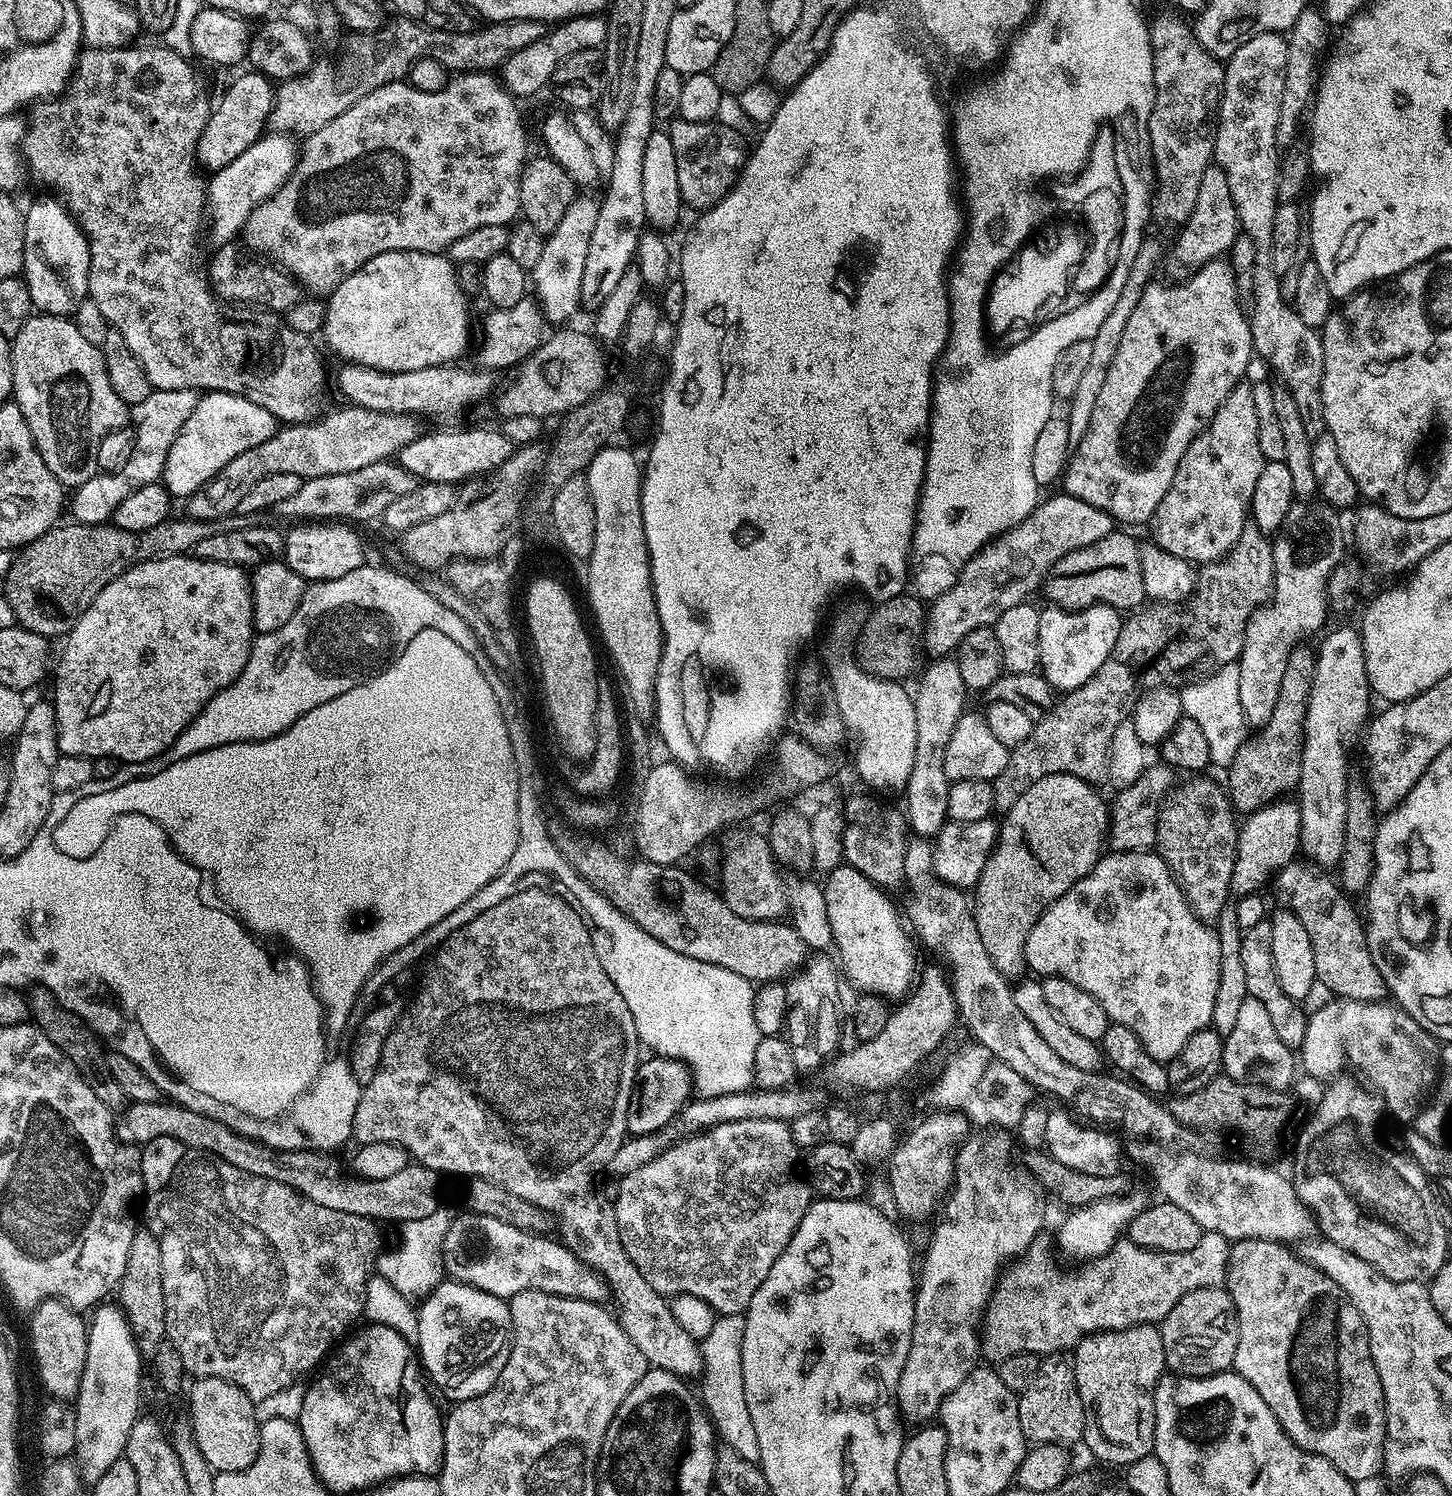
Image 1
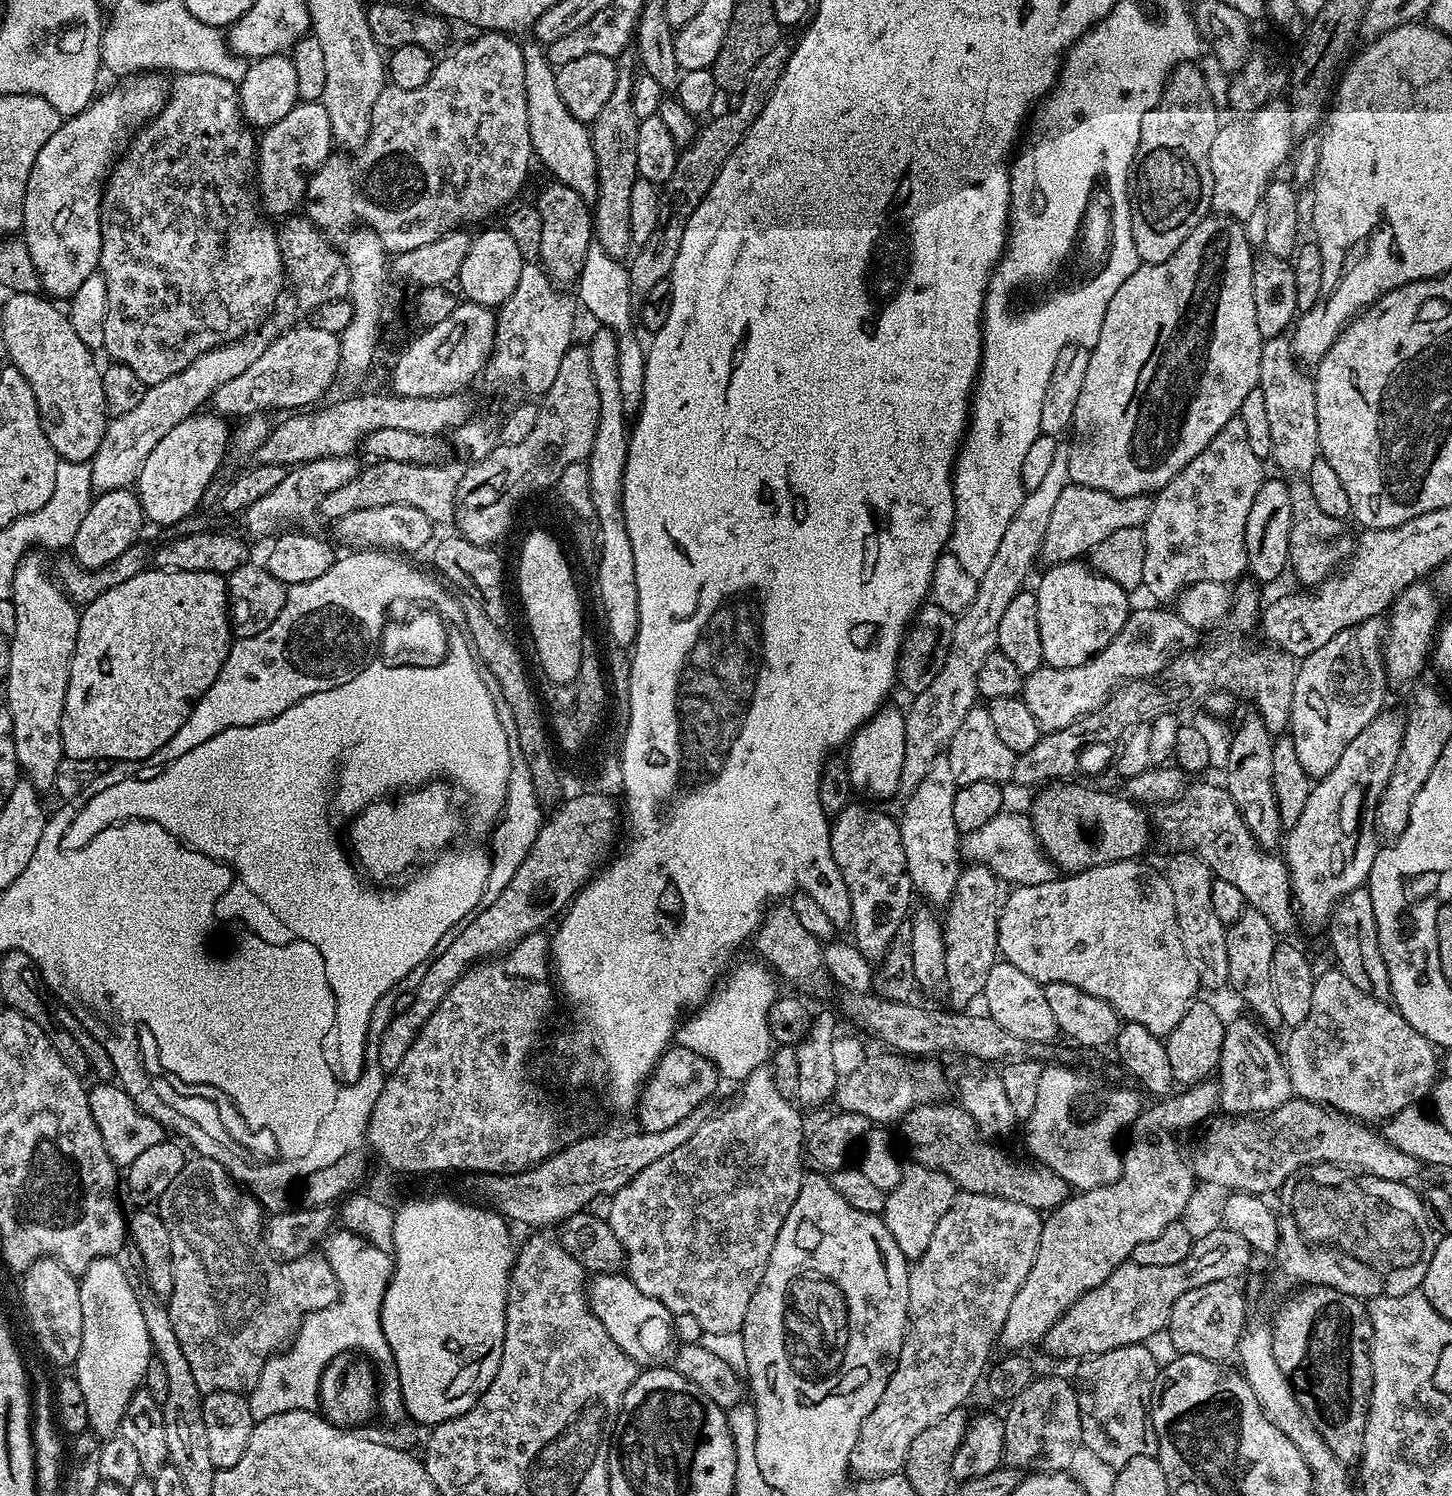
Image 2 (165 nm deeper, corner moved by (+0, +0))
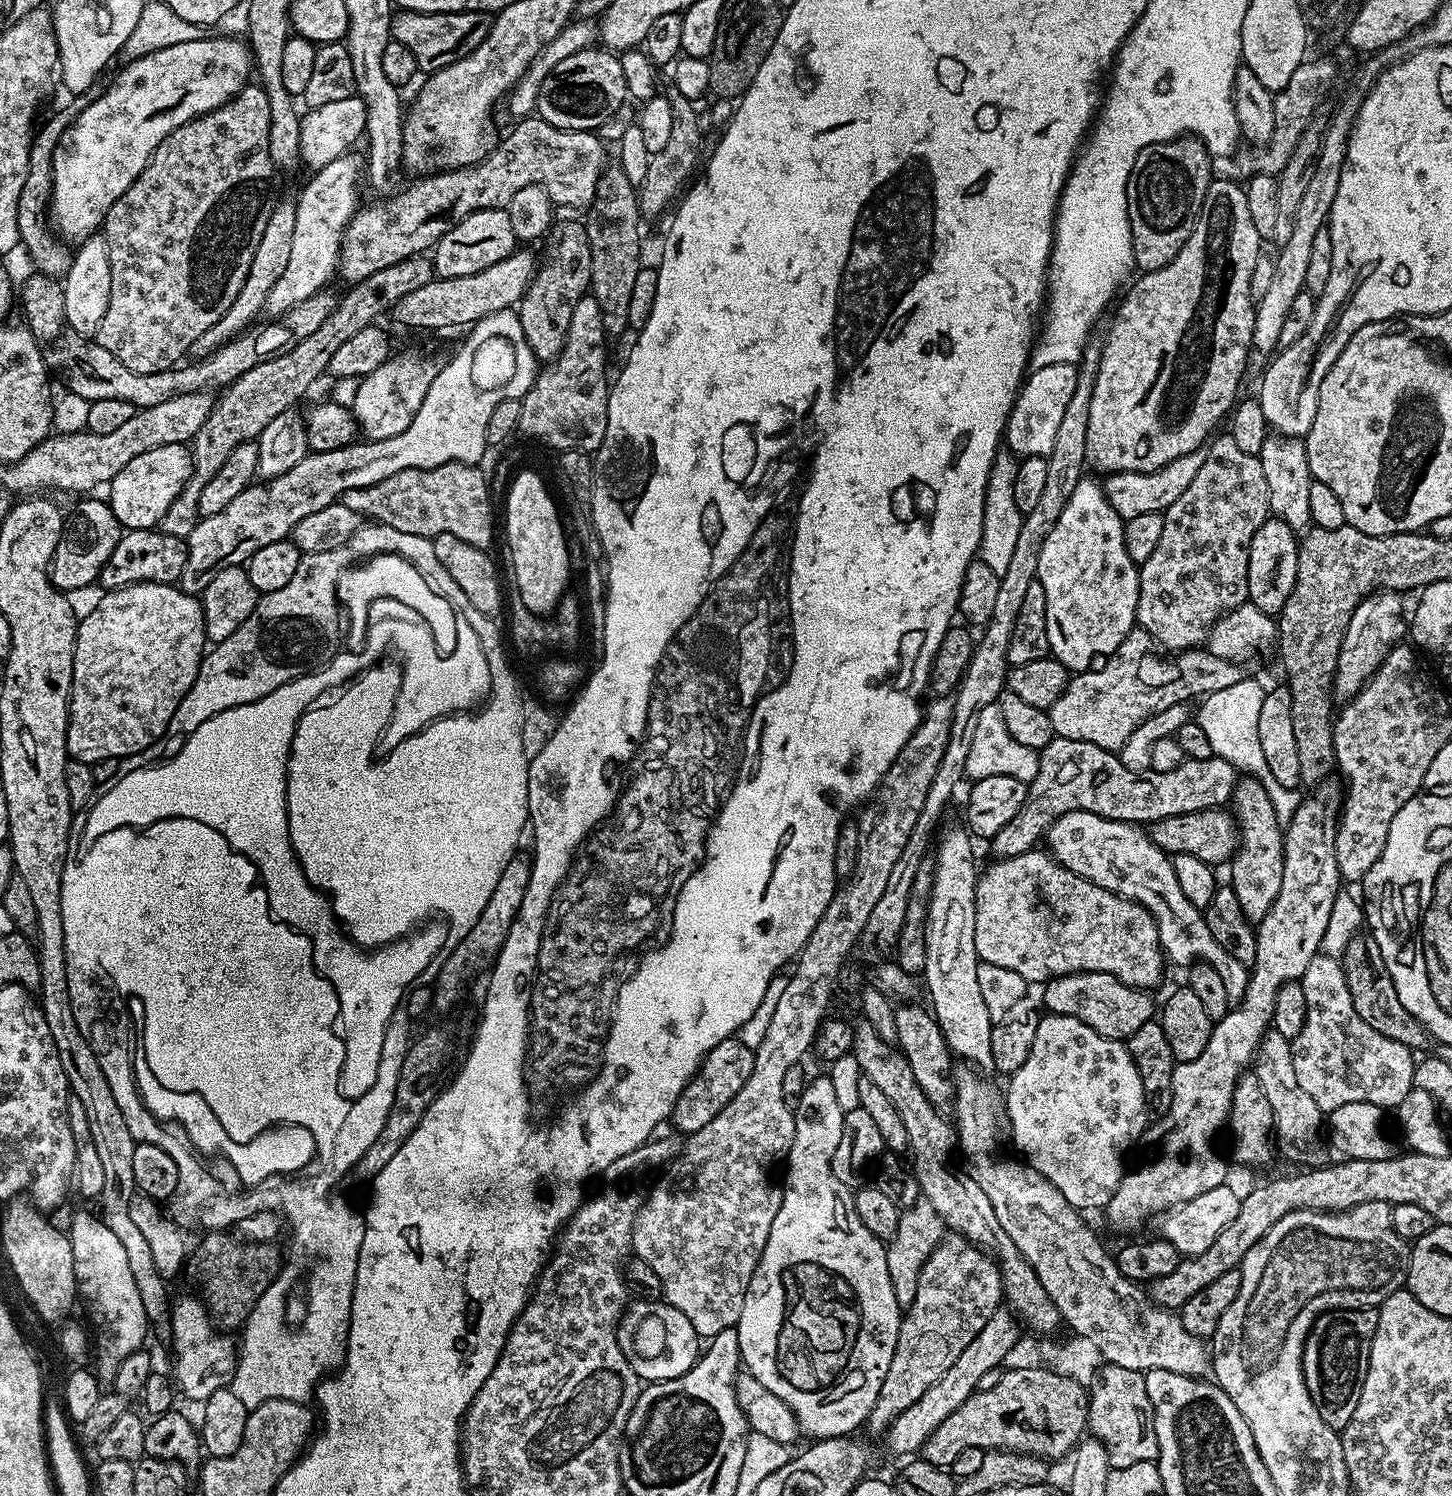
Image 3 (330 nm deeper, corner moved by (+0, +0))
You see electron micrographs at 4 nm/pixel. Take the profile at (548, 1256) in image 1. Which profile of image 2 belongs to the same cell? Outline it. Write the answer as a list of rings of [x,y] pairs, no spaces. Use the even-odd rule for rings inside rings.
[[[619,1272],[593,1275],[587,1285],[586,1295],[588,1297],[588,1305],[592,1307],[592,1313],[596,1315],[598,1322],[602,1322],[602,1326],[606,1326],[606,1334],[610,1334],[610,1338],[614,1338],[617,1346],[636,1365],[652,1366],[657,1362],[663,1361],[660,1359],[663,1358],[664,1351],[668,1347],[671,1349],[674,1344],[674,1313],[666,1306],[662,1306],[662,1302],[658,1302],[658,1298],[650,1298],[650,1294],[642,1294],[642,1290],[638,1290],[638,1286],[634,1286],[634,1282],[628,1279],[627,1275]]]

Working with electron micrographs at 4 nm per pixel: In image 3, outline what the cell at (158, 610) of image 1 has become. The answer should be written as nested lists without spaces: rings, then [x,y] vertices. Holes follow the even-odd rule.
[[[142,582],[121,588],[113,588],[103,593],[104,597],[79,617],[76,625],[76,645],[74,646],[74,666],[72,667],[72,699],[68,701],[68,754],[71,759],[81,760],[83,764],[94,764],[100,759],[133,756],[139,752],[149,751],[155,740],[160,740],[172,727],[174,710],[178,710],[178,702],[186,698],[186,690],[194,686],[194,678],[198,678],[200,662],[206,655],[206,637],[204,634],[204,615],[199,599],[193,593],[184,592],[175,583],[159,584],[158,582]]]

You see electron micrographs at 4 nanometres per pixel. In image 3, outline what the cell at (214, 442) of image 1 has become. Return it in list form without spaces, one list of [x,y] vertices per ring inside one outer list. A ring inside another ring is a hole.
[[[188,444],[158,446],[154,450],[146,450],[146,454],[138,454],[118,470],[112,483],[107,485],[106,502],[111,506],[114,518],[118,518],[121,529],[155,529],[191,476],[192,453]]]

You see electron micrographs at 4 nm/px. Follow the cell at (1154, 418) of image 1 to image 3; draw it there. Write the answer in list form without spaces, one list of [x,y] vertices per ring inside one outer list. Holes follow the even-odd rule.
[[[1220,178],[1213,179],[1212,185],[1206,190],[1206,198],[1202,202],[1202,210],[1198,222],[1194,226],[1194,230],[1190,234],[1190,238],[1186,242],[1186,246],[1182,246],[1182,250],[1178,250],[1176,257],[1172,259],[1166,266],[1162,266],[1162,270],[1154,270],[1153,272],[1146,272],[1137,275],[1137,280],[1131,281],[1132,289],[1128,293],[1123,293],[1122,299],[1115,305],[1116,317],[1112,320],[1112,326],[1108,330],[1108,337],[1102,340],[1102,347],[1100,350],[1100,365],[1098,366],[1098,374],[1094,382],[1094,390],[1090,394],[1090,406],[1088,407],[1088,421],[1086,422],[1086,461],[1089,465],[1092,464],[1100,471],[1100,474],[1111,474],[1113,472],[1153,472],[1162,466],[1166,466],[1166,462],[1174,462],[1174,458],[1182,458],[1182,454],[1190,454],[1191,452],[1201,451],[1205,447],[1206,441],[1217,431],[1216,427],[1220,424],[1220,419],[1227,417],[1232,409],[1238,403],[1238,397],[1241,395],[1240,383],[1244,380],[1244,371],[1250,368],[1250,353],[1253,351],[1252,335],[1254,334],[1254,318],[1256,317],[1256,305],[1250,298],[1250,280],[1251,274],[1254,272],[1255,262],[1258,261],[1258,256],[1262,253],[1262,241],[1258,234],[1258,229],[1254,226],[1254,221],[1250,219],[1250,210],[1246,203],[1246,194],[1241,185],[1236,185],[1232,180],[1220,180]]]

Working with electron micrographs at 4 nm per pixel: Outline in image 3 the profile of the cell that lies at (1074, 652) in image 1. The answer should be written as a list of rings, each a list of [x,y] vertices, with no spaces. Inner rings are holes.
[[[1085,478],[1078,482],[1078,486],[1074,486],[1074,494],[1070,494],[1066,510],[1058,514],[1054,530],[1050,530],[1050,534],[1046,534],[1046,542],[1042,542],[1036,578],[1042,582],[1042,590],[1046,590],[1048,650],[1052,659],[1062,662],[1069,673],[1089,671],[1101,658],[1107,658],[1116,652],[1126,634],[1137,627],[1140,569],[1128,553],[1124,526],[1125,521],[1121,520],[1114,506],[1110,506],[1103,487],[1097,481],[1095,484],[1091,478]]]

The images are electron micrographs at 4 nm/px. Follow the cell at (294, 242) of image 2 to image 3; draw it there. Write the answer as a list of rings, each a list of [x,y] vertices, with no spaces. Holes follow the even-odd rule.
[[[536,114],[517,119],[515,123],[512,133],[504,141],[501,139],[479,164],[467,164],[465,168],[450,168],[423,175],[391,199],[380,198],[377,199],[377,204],[372,204],[369,208],[361,207],[352,217],[344,232],[344,239],[340,241],[339,279],[344,279],[345,285],[351,286],[370,278],[370,274],[378,274],[378,270],[386,270],[386,266],[394,266],[411,256],[427,253],[436,247],[436,243],[447,231],[453,230],[468,215],[491,208],[507,209],[510,198],[514,198],[522,186],[541,184],[552,195],[553,205],[591,209],[596,201],[600,177],[606,167],[605,141],[595,131],[583,132],[550,126],[550,122],[540,119]]]

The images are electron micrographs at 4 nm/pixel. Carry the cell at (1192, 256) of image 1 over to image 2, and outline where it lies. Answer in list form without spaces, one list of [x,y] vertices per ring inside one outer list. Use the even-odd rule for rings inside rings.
[[[1280,98],[1262,105],[1248,117],[1238,119],[1242,120],[1232,120],[1229,124],[1228,121],[1221,123],[1218,134],[1214,134],[1214,146],[1210,150],[1210,178],[1214,178],[1212,212],[1245,222],[1263,201],[1265,190],[1279,173],[1276,171],[1279,170],[1280,163],[1284,159],[1285,161],[1289,159],[1294,148],[1294,137],[1292,135],[1292,118],[1289,107]]]

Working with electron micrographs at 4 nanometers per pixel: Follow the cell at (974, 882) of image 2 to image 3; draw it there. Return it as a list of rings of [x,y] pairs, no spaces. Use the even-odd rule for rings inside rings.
[[[1053,736],[1045,748],[1039,749],[1040,761],[1038,774],[1028,785],[1028,801],[998,830],[998,834],[990,837],[993,857],[1017,856],[1023,852],[1033,851],[1036,844],[1048,835],[1048,828],[1062,818],[1062,814],[1070,814],[1074,810],[1086,810],[1090,814],[1098,814],[1102,818],[1124,820],[1128,824],[1151,826],[1158,820],[1165,820],[1174,814],[1190,814],[1207,808],[1224,808],[1231,801],[1232,792],[1236,788],[1238,771],[1230,762],[1212,755],[1210,758],[1190,760],[1185,758],[1174,770],[1165,772],[1135,772],[1122,766],[1119,755],[1108,752],[1102,746],[1094,746],[1094,742],[1082,742],[1074,738]]]

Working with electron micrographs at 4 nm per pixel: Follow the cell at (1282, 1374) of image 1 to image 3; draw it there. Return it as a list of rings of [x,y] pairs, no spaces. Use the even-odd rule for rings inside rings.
[[[1342,1308],[1335,1312],[1323,1312],[1308,1331],[1308,1341],[1304,1344],[1304,1381],[1318,1406],[1318,1414],[1322,1414],[1322,1422],[1331,1428],[1342,1430],[1350,1418],[1354,1418],[1358,1398],[1362,1398],[1374,1330],[1379,1326],[1380,1313],[1376,1308]]]

